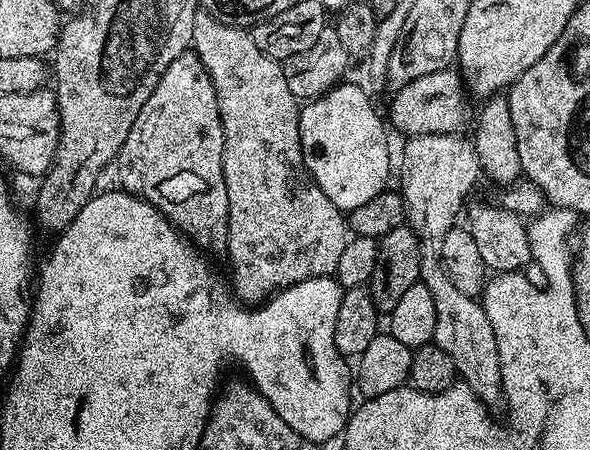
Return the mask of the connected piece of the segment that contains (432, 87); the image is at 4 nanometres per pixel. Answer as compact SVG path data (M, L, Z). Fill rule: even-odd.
M455 68L434 71L434 75L422 75L414 83L395 90L391 94L392 106L388 113L392 116L392 125L398 132L408 137L428 135L430 133L456 133L468 121L468 101L470 94L464 84L464 78Z

